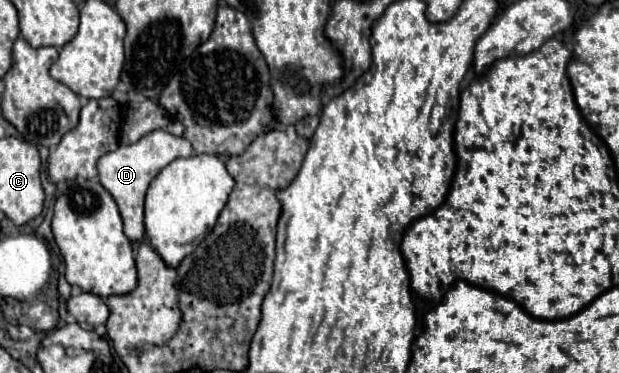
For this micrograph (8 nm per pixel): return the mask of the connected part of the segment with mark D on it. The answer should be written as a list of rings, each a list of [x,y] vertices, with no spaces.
[[[157,129],[151,131],[149,135],[141,137],[137,143],[133,145],[121,145],[117,151],[105,153],[99,163],[99,179],[101,185],[113,195],[117,207],[121,207],[121,219],[125,225],[125,235],[131,241],[141,241],[145,237],[145,223],[143,223],[143,203],[145,203],[145,193],[149,183],[157,177],[157,173],[169,165],[171,161],[179,159],[179,157],[191,157],[193,155],[193,147],[187,139],[183,137],[175,137],[165,129]]]

